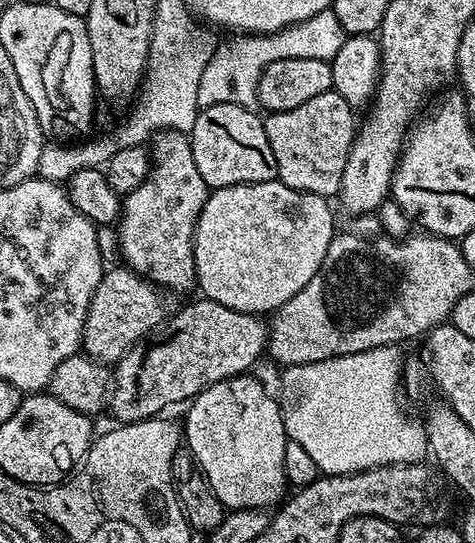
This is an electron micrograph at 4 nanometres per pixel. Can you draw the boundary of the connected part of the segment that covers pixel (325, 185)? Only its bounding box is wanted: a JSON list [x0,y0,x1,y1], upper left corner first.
[263,91,359,197]

